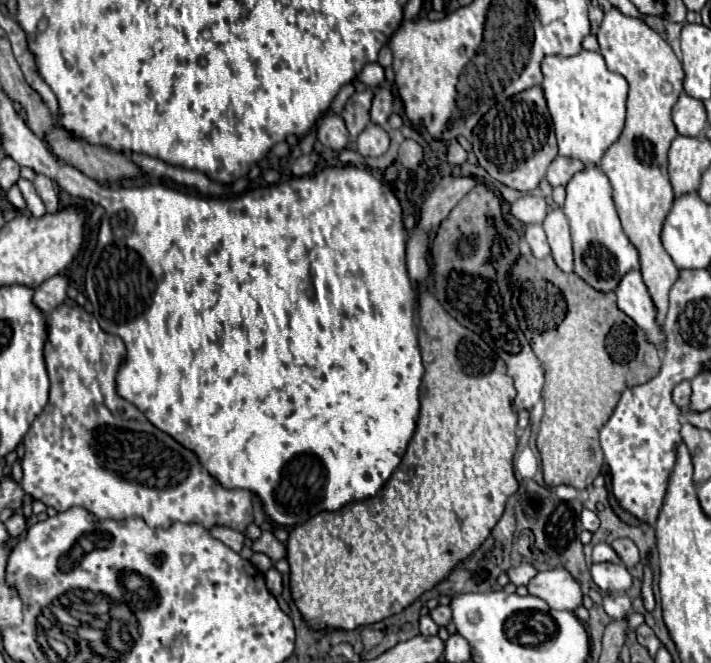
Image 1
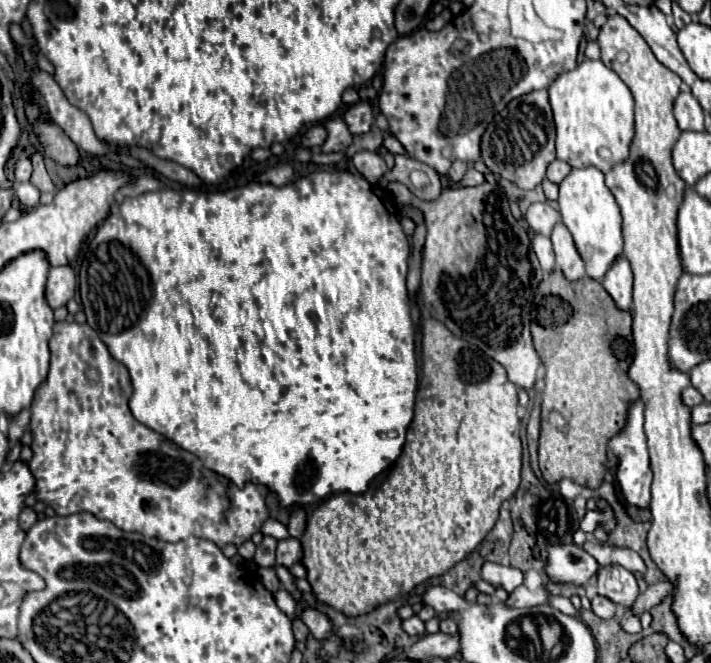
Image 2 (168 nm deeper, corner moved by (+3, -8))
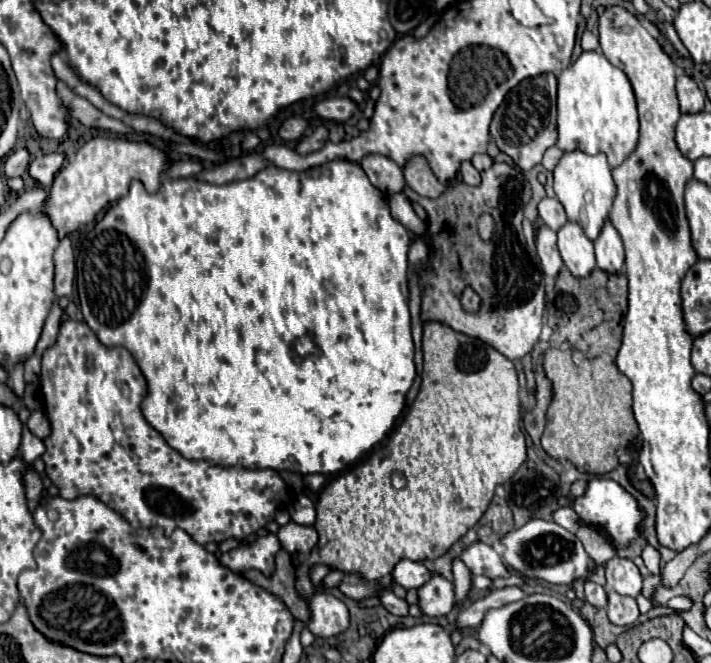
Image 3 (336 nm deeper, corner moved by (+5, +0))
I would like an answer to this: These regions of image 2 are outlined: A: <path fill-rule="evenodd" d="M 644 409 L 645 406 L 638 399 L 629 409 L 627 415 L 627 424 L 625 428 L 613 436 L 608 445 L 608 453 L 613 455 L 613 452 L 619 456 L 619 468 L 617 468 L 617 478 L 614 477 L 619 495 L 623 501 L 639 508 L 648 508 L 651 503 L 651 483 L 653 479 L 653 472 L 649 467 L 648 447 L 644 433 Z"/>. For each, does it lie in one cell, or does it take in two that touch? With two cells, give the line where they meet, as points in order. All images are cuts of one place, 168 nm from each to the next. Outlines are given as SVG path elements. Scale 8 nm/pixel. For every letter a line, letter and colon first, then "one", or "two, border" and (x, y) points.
A: one

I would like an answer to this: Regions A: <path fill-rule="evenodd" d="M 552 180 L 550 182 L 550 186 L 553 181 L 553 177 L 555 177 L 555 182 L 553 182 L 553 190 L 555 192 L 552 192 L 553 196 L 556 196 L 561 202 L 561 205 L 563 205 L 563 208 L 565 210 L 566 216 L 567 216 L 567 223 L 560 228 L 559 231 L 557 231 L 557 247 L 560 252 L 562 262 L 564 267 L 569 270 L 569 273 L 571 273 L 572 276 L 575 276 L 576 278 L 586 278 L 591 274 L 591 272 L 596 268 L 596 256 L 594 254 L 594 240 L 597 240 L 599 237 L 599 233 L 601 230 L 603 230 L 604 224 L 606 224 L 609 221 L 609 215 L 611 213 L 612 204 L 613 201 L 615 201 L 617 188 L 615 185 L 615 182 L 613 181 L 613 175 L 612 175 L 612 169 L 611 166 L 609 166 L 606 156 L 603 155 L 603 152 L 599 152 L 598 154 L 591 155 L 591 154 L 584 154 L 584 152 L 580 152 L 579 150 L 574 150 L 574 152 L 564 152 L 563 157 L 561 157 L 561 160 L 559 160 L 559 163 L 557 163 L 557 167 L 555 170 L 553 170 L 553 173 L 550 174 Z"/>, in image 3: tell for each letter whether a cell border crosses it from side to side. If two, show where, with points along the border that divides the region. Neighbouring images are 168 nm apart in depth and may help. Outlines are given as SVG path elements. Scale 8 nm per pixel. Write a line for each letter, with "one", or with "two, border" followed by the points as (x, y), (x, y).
A: two, border (568, 221), (578, 223), (582, 231), (593, 241)

